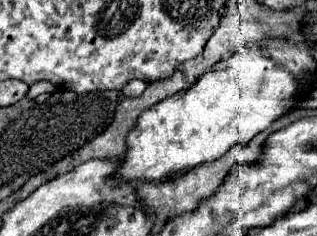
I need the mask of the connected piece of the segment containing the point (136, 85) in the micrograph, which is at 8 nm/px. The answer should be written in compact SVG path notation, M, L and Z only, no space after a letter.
M132 80L132 82L128 82L124 88L122 88L122 94L124 96L130 96L130 98L138 98L144 90L146 90L146 82L142 82L142 80Z

